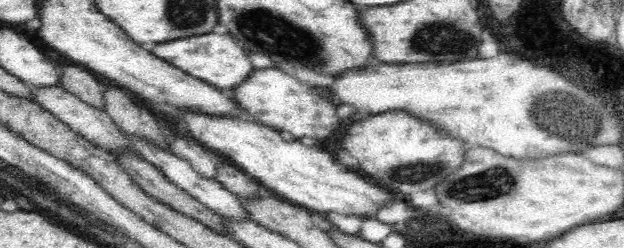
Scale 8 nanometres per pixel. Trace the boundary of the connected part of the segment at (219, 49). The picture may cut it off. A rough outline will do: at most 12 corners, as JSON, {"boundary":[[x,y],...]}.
{"boundary":[[231,33],[158,44],[152,52],[221,89],[256,70]]}

